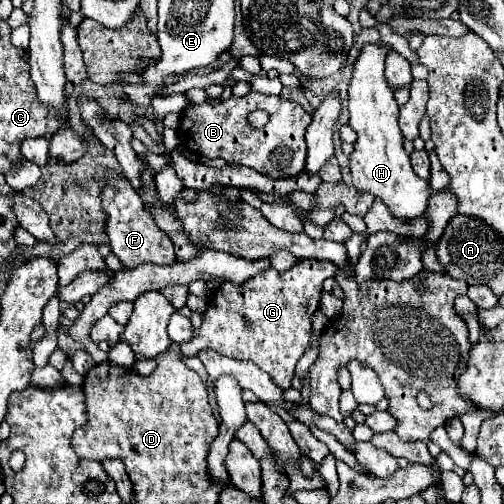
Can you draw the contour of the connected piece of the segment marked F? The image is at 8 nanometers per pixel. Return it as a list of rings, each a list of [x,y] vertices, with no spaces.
[[[105,168],[99,180],[103,182],[101,210],[107,214],[105,234],[109,238],[109,244],[113,246],[113,254],[119,256],[123,268],[133,270],[145,262],[165,264],[165,266],[175,264],[177,260],[175,260],[173,242],[169,240],[169,236],[165,236],[165,232],[161,232],[161,228],[157,228],[157,224],[153,224],[153,218],[149,216],[149,212],[145,212],[143,202],[129,184],[129,180],[113,168]]]

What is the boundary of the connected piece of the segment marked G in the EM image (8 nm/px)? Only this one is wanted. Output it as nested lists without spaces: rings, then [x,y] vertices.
[[[299,260],[299,264],[287,272],[271,268],[265,276],[253,276],[245,288],[221,284],[221,288],[209,294],[203,324],[193,328],[191,340],[181,342],[181,352],[185,356],[197,356],[201,350],[211,348],[231,358],[251,360],[267,372],[279,388],[291,388],[295,364],[311,348],[311,318],[319,308],[323,282],[331,278],[333,272],[337,272],[337,268],[329,262]]]

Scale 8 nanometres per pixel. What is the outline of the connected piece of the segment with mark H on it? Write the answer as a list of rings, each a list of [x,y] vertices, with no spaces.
[[[371,44],[361,50],[361,56],[353,68],[353,78],[349,84],[349,126],[357,132],[357,142],[349,156],[351,176],[353,176],[353,186],[357,186],[361,192],[373,194],[375,198],[381,198],[395,218],[413,220],[425,212],[425,200],[429,198],[431,190],[429,184],[413,172],[411,158],[403,148],[403,134],[399,128],[399,104],[395,100],[395,88],[385,78],[385,58],[387,58],[387,48]]]

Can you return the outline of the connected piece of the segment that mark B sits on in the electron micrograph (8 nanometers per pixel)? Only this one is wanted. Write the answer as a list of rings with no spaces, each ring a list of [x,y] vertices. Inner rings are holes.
[[[251,90],[247,96],[231,96],[217,106],[211,100],[203,104],[187,104],[181,112],[181,124],[177,128],[181,148],[195,156],[223,158],[229,164],[249,166],[269,178],[289,178],[297,176],[305,168],[305,132],[311,122],[311,116],[303,110],[299,102],[285,100],[281,96],[265,96],[257,90]],[[255,108],[261,108],[269,114],[269,124],[261,130],[255,130],[247,124],[247,114]]]

